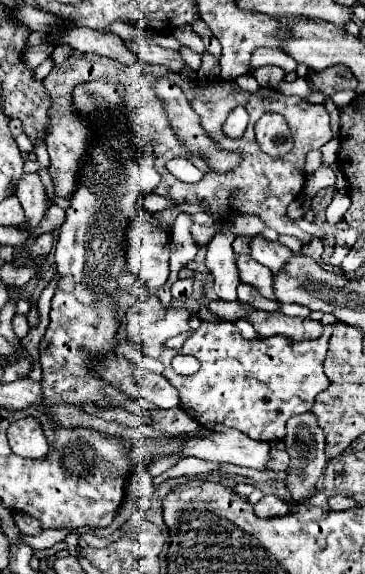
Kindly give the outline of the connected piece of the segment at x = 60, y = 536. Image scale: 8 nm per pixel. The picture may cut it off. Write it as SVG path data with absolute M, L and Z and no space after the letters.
M61 528L61 530L43 530L39 536L25 536L25 540L35 550L41 550L41 548L51 548L57 542L63 542L67 534L69 534L69 530L65 530L65 528Z

